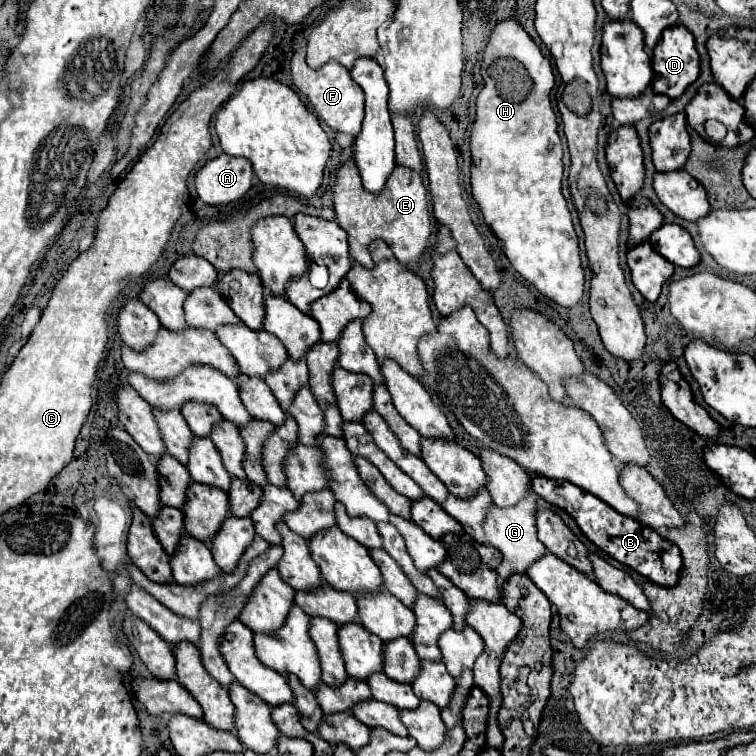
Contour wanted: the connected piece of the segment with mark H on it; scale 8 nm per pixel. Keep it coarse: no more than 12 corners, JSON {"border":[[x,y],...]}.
{"border":[[516,20],[484,50],[472,194],[512,266],[584,296],[550,60]]}

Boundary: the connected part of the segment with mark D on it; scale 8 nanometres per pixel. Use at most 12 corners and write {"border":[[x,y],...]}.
{"border":[[676,26],[652,56],[652,90],[676,100],[700,76],[694,36]]}

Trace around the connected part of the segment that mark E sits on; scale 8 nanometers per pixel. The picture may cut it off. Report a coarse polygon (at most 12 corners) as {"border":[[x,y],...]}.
{"border":[[356,164],[338,170],[334,212],[350,256],[372,270],[384,240],[408,268],[432,246],[418,172],[398,166],[364,192]]}

